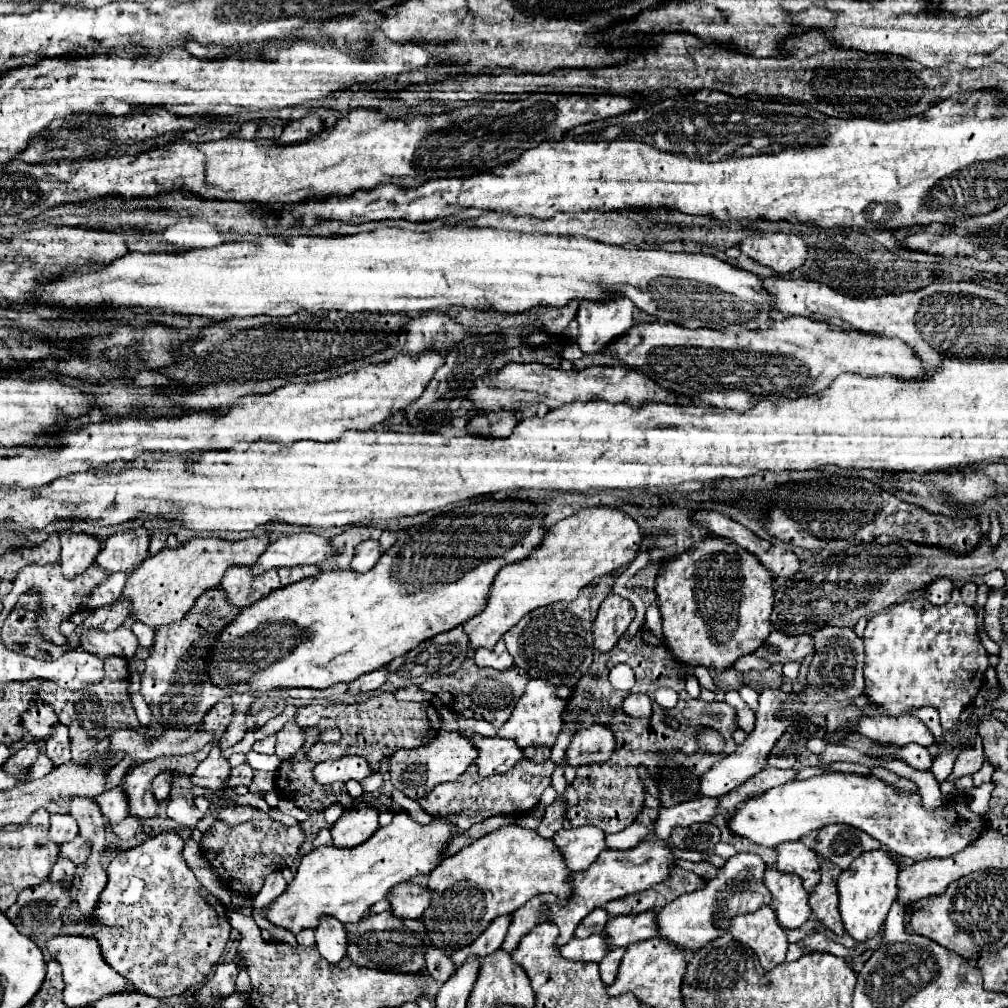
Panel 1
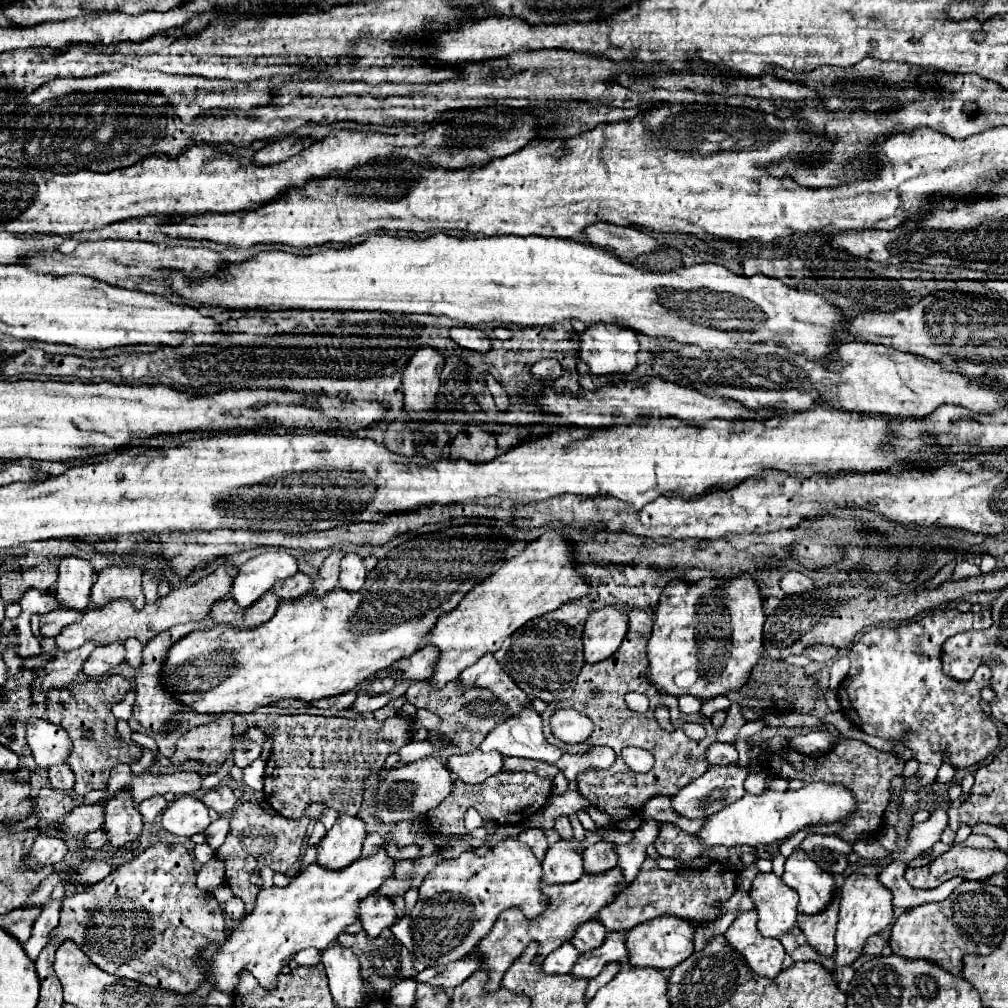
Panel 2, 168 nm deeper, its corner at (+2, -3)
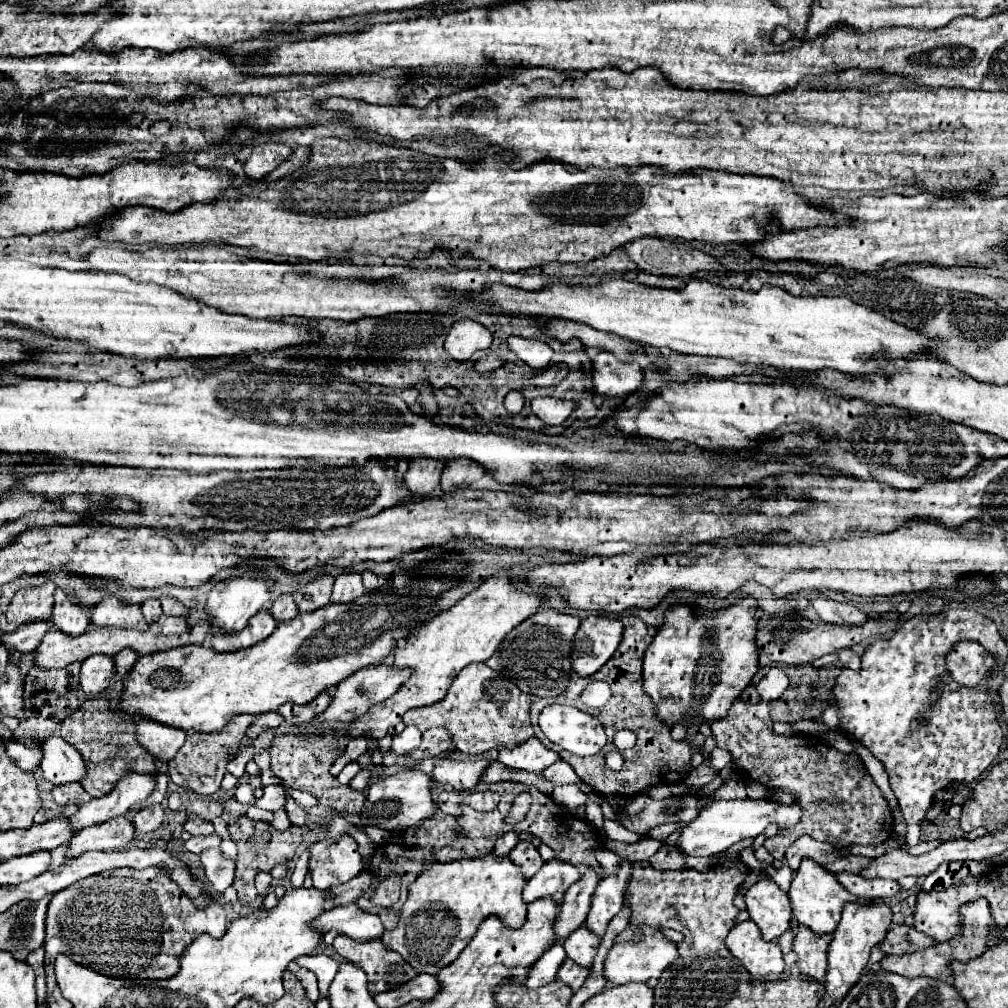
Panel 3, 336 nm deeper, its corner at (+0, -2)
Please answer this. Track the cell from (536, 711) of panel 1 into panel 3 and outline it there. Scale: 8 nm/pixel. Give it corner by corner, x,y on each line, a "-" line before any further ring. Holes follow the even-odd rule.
530,737
530,741
524,741
522,745
514,745
514,749
498,749
498,759
512,769
526,769
540,773
552,763
556,763
560,755
552,749
546,749
540,743
540,739

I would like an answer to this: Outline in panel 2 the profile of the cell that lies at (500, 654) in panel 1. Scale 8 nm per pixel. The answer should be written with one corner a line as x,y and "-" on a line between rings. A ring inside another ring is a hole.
486,654
476,664
468,666
460,674
462,688
488,688
496,700
504,706
504,718
520,714
522,708
532,708
536,712
546,710
546,702
538,698
528,698
514,682
504,674
500,664
494,660
492,654

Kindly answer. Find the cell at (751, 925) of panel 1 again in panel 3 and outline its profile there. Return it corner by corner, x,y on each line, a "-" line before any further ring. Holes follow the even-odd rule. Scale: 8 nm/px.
752,919
736,923
730,929
726,947
736,959
742,961
756,981
776,981
784,973
780,945
776,941
764,941
758,925

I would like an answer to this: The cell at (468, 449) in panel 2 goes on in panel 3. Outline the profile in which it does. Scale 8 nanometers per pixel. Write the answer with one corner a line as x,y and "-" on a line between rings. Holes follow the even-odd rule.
450,459
442,473
442,489
448,491
452,485
470,485
484,475
484,467
470,459

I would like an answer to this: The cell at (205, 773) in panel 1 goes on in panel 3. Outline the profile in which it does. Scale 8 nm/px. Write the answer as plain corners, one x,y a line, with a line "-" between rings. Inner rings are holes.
126,773
110,793
106,793
106,797
100,799
90,799
86,805
82,805
72,817
72,827
76,831
94,825
94,823
102,823
108,821
112,817
120,817
126,815
132,807
140,805
142,801
146,801
152,791
156,789
156,779
158,773
146,775
146,773

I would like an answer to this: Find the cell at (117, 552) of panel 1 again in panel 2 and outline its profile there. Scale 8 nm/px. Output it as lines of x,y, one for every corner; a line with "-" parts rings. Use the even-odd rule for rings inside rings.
110,566
102,570
92,586
92,604
102,608
114,600
126,598
132,602
136,610
144,608
144,594
142,594
142,570
136,566

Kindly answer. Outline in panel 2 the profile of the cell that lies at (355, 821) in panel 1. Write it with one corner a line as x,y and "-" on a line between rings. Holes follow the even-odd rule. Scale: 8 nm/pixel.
340,814
332,830
318,844
316,864
328,870
342,870
360,858
366,828
360,818

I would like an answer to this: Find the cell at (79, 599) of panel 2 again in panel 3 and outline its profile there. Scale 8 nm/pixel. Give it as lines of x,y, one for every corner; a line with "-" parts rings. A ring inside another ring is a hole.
58,589
58,593
54,595
54,611
52,611
52,621
54,625
68,633
68,635
82,635
90,623
90,609
86,605
74,603
70,599
68,593
64,593
64,589

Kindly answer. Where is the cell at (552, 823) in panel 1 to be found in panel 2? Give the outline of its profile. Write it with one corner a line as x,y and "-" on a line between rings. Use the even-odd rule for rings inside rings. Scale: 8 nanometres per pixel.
540,828
524,830
524,832
518,834
518,840
524,842
530,850
534,850
534,856
544,858
544,854
548,850
548,842
546,842
546,836
544,836
544,830
540,830

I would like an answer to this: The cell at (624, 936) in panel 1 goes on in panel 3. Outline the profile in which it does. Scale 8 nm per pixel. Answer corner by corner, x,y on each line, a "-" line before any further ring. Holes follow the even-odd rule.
566,959
566,961
562,963
562,967
558,969
558,979
564,981
564,983
568,983
574,991
578,991
578,989
582,987
582,983
586,981
588,973
590,973
588,967
582,967
582,965

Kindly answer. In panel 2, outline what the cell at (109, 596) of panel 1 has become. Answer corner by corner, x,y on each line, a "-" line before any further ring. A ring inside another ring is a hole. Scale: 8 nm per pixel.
52,610
48,614
40,616
40,636
48,638
48,636
56,636
60,634
60,630
72,622
76,622
76,618
82,618
82,614
72,614
72,610

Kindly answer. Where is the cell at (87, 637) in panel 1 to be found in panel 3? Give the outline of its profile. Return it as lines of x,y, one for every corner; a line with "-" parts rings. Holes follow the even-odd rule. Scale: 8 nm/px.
102,655
88,657
80,669
80,687
84,689
84,693
96,695
108,687
112,675
114,675
114,657

